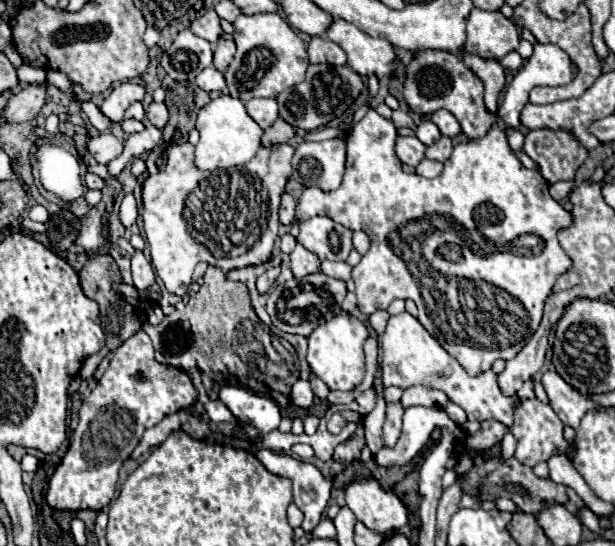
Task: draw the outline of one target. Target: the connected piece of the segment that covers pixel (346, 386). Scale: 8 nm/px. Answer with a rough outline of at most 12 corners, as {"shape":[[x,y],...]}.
{"shape":[[346,311],[308,337],[308,365],[330,391],[364,379],[368,327]]}

